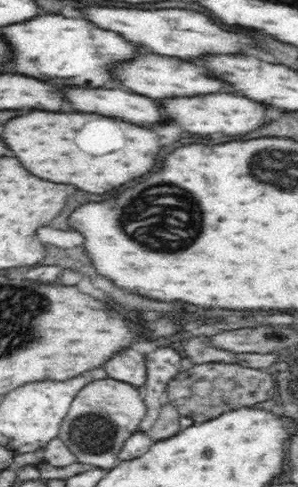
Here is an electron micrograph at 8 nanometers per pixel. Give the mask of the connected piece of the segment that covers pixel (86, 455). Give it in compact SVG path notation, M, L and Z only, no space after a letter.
M108 377L91 382L92 384L82 388L82 392L78 392L78 396L74 398L62 421L59 437L76 455L78 463L86 467L110 470L126 440L139 432L146 414L146 401L142 397L141 387L126 381Z

